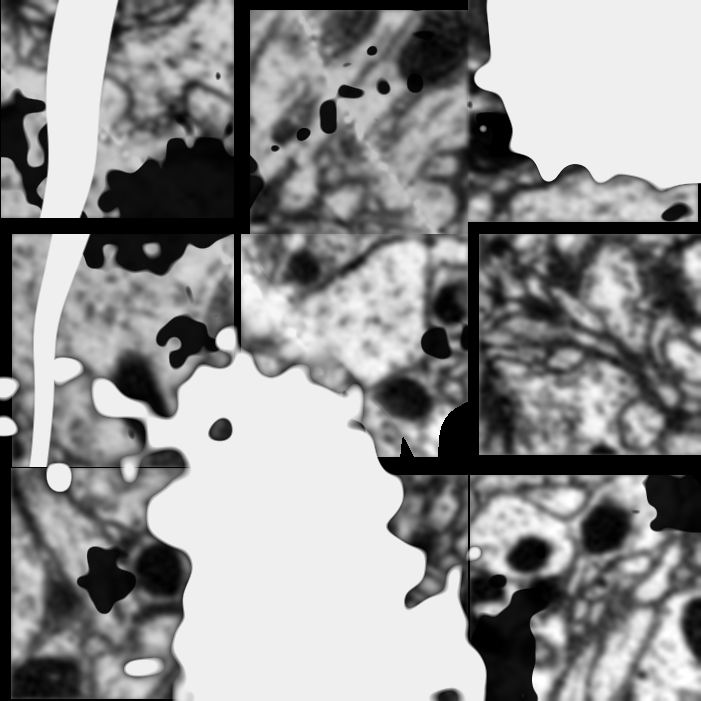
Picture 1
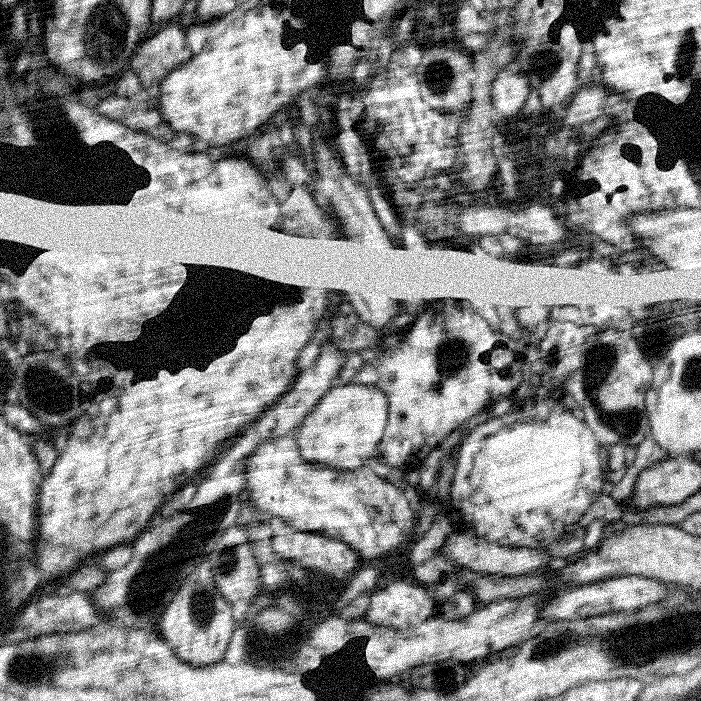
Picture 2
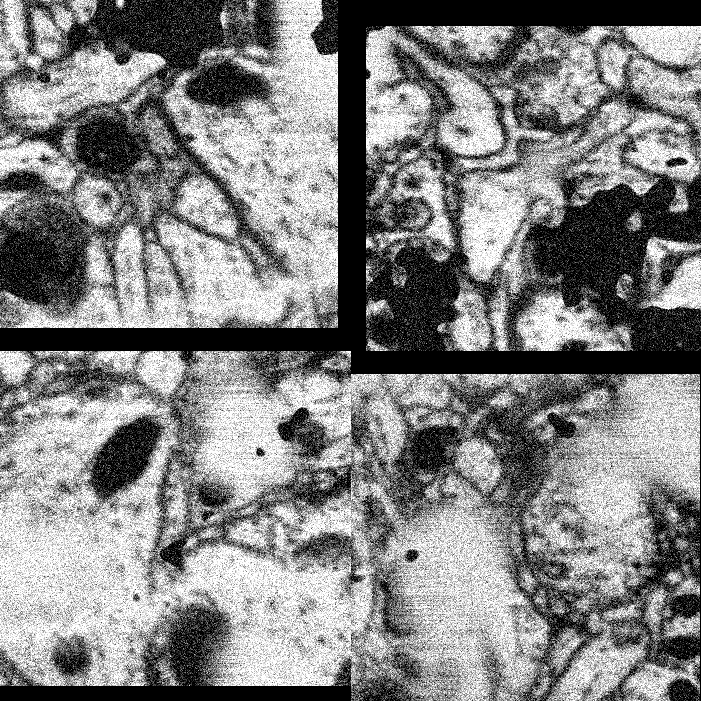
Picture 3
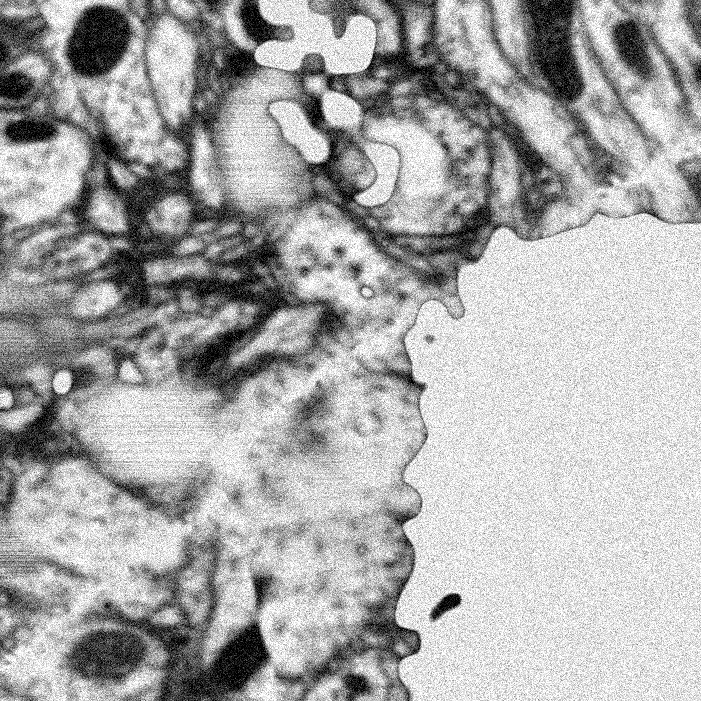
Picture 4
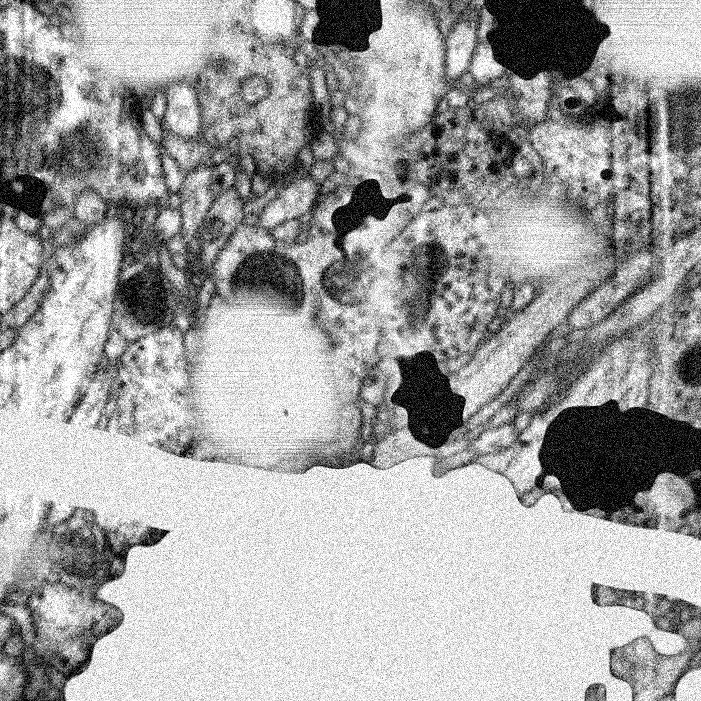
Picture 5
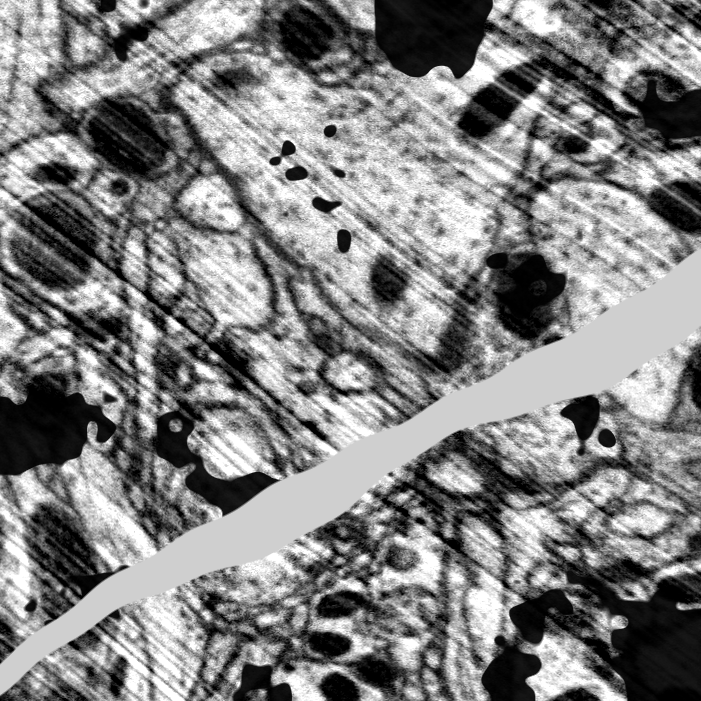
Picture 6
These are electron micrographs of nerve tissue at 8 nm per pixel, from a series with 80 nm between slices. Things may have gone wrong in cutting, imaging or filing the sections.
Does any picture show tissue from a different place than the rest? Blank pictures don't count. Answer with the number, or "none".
5

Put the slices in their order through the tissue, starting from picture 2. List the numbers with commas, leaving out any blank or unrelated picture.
2, 4, 1, 6, 3

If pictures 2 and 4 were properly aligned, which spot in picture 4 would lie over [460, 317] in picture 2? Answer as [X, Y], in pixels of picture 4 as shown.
[283, 256]

